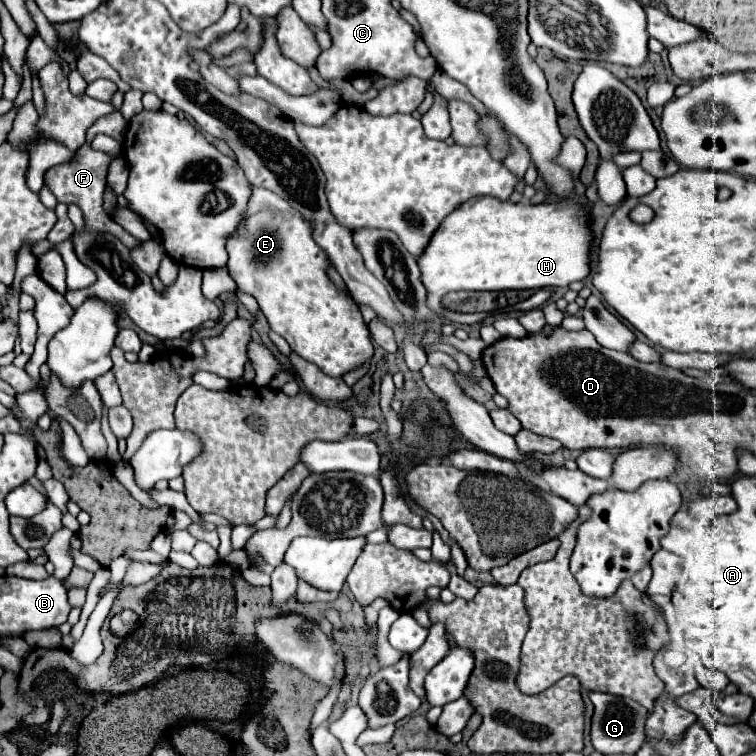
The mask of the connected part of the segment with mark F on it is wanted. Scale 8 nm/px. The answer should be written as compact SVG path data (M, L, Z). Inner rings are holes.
M85 143L83 147L79 147L79 151L75 153L75 157L67 163L61 163L61 165L55 165L51 167L47 173L45 173L45 185L49 187L49 191L57 197L59 205L55 207L55 213L57 213L57 223L55 227L49 231L49 241L53 243L59 243L59 241L65 241L73 235L73 223L69 221L67 217L67 205L65 203L75 203L81 211L83 211L83 217L85 217L85 229L87 231L97 231L97 233L113 233L127 249L135 249L141 245L139 239L135 239L131 233L127 233L119 223L115 223L111 217L105 215L103 211L103 189L105 189L105 177L107 177L107 169L111 165L115 157L109 155L109 153L103 153L103 151L95 151L91 149L89 143Z

